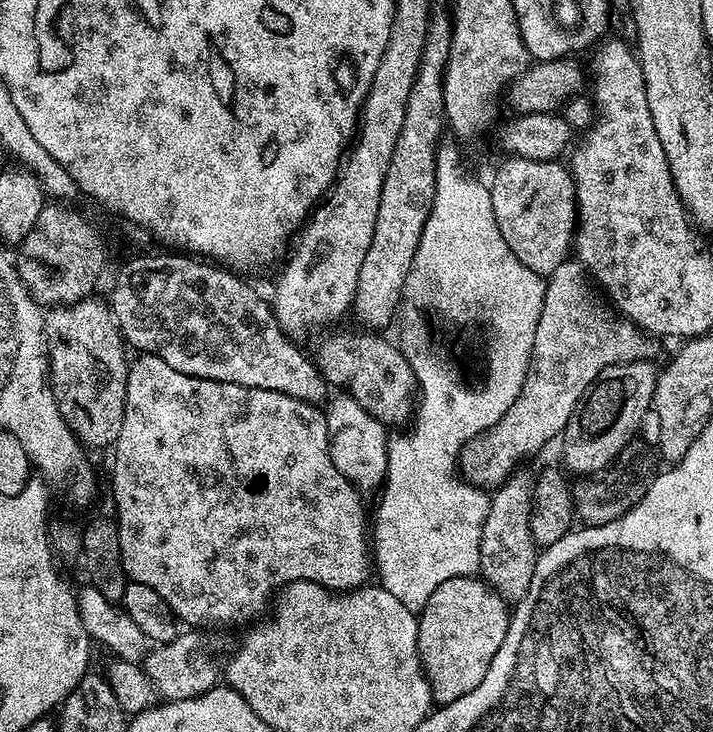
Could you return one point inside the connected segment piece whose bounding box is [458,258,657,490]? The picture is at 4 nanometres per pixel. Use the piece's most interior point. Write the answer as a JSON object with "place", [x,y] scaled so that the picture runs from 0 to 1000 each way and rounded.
{"place":[809,459]}

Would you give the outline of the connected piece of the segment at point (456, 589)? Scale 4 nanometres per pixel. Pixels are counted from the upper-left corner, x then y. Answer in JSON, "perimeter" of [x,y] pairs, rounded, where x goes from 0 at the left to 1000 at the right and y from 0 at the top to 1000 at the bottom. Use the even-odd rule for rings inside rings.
{"perimeter":[[[668,787],[631,790],[603,811],[586,837],[586,893],[603,932],[606,955],[621,964],[659,948],[682,926],[693,893],[712,865],[715,828]]]}

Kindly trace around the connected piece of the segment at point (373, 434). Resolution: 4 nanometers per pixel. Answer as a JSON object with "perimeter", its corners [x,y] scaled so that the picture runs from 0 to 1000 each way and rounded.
{"perimeter":[[[477,533],[457,552],[460,571],[460,613],[468,637],[506,673],[526,673],[539,660],[544,635],[544,602],[547,590],[525,572],[487,533]]]}

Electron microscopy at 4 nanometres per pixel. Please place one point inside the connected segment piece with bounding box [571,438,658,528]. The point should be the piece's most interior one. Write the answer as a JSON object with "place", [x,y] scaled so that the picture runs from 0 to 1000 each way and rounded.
{"place":[844,682]}

